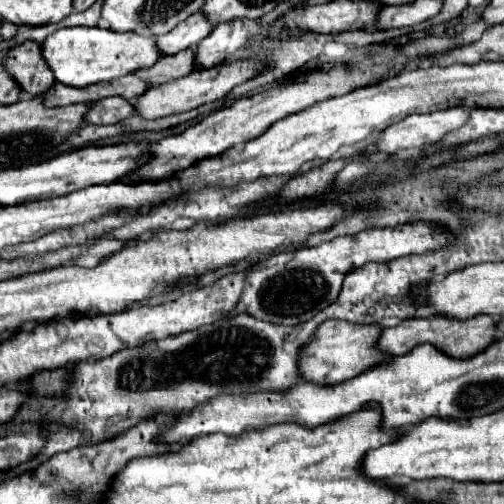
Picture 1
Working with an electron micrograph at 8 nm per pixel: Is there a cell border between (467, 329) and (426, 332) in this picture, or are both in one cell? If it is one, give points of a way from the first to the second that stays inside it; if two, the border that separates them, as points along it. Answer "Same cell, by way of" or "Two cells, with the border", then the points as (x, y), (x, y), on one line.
Same cell, by way of (427, 334)

